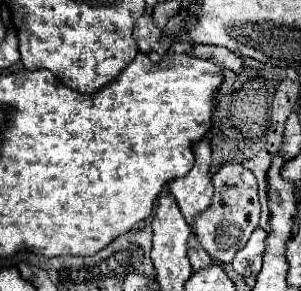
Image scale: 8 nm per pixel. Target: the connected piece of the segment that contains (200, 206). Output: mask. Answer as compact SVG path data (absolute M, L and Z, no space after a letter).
M204 139L200 143L194 145L194 155L196 155L196 163L190 169L188 175L174 179L168 187L170 187L170 195L176 199L176 205L180 207L184 219L188 221L188 225L194 225L194 217L202 215L210 203L212 203L212 193L214 187L210 183L210 141Z

